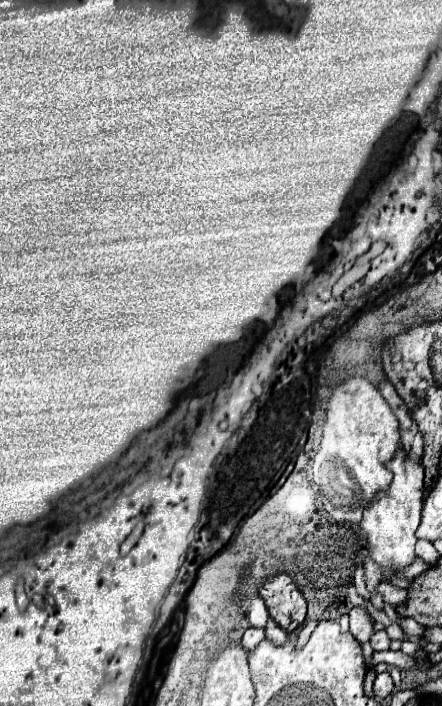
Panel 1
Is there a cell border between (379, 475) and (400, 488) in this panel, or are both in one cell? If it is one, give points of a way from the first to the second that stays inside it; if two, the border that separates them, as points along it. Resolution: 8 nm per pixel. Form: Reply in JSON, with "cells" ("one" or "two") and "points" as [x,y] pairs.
{"cells":"two","points":[[363,512],[370,500],[380,496],[381,493],[384,493],[389,488],[393,474],[388,470],[387,463],[402,448]]}

